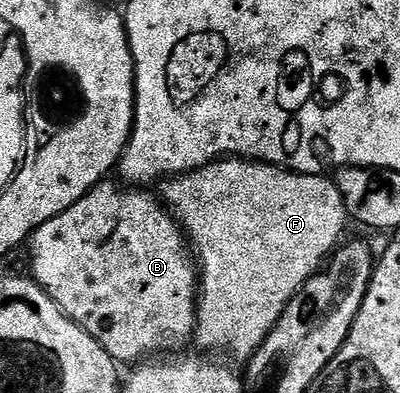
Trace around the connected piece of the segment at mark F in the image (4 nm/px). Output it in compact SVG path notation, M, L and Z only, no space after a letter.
M224 157L196 171L168 178L162 184L162 187L164 186L163 195L161 194L162 202L189 240L190 250L197 260L197 318L193 336L196 344L199 342L207 351L224 351L225 354L232 355L235 359L246 361L267 339L267 334L275 328L281 313L285 313L289 301L294 299L295 294L324 266L325 260L340 246L344 238L342 237L343 230L346 229L347 223L349 224L347 206L339 192L338 182L334 178L327 178L326 174L301 175L285 167L274 167L271 163L256 163L249 159Z

